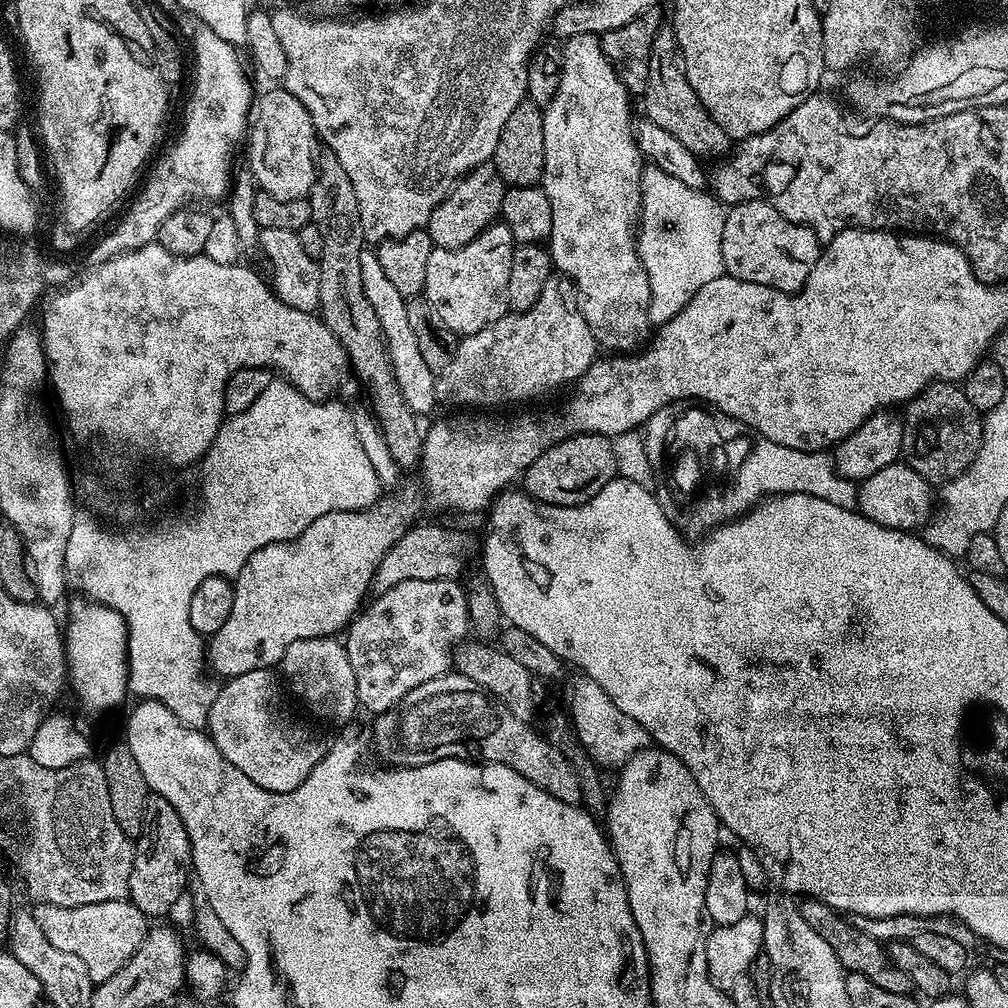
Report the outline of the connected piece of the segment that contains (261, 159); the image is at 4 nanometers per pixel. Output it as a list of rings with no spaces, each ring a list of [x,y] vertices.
[[[268,86],[252,102],[250,127],[246,133],[248,168],[259,191],[283,200],[303,200],[314,186],[318,167],[316,127],[302,102],[283,86]]]

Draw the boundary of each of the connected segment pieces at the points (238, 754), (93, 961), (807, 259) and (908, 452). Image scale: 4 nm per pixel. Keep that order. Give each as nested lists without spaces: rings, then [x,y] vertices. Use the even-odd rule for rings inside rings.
[[[263,668],[231,677],[225,683],[228,685],[212,696],[206,731],[226,762],[230,762],[230,766],[238,766],[250,782],[262,786],[262,790],[289,792],[306,782],[310,770],[318,766],[326,748],[284,705],[281,681],[277,677],[276,681],[272,675],[269,669]]]
[[[115,900],[114,902],[94,902],[86,906],[54,906],[37,903],[34,915],[38,926],[42,926],[42,934],[58,950],[66,950],[77,958],[82,958],[83,965],[94,982],[110,978],[110,974],[118,974],[130,962],[130,958],[142,946],[144,936],[150,927],[149,917],[138,910],[131,900]]]
[[[765,199],[733,204],[727,209],[722,226],[722,262],[725,273],[742,282],[799,292],[806,278],[810,278],[821,251],[822,242],[812,229],[787,220]]]
[[[937,380],[908,401],[902,412],[902,460],[929,482],[961,476],[974,462],[982,446],[982,413],[970,406],[959,383]]]

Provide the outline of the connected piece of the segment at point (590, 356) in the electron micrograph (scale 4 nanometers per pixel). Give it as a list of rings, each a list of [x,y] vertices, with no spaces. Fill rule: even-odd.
[[[550,274],[546,278],[546,286],[542,286],[542,294],[538,294],[538,302],[534,302],[530,310],[509,311],[507,316],[498,318],[498,322],[463,337],[457,343],[450,366],[446,366],[446,370],[436,377],[436,398],[443,403],[445,400],[448,404],[465,404],[468,410],[488,410],[484,408],[532,400],[551,388],[560,388],[568,383],[571,385],[579,380],[597,356],[598,345],[594,334],[590,334],[590,326],[586,326],[586,318],[582,318],[575,284],[568,276]]]

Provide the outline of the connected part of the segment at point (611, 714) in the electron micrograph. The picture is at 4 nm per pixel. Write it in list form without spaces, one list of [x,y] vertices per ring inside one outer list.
[[[580,678],[577,682],[576,689],[572,692],[570,719],[582,746],[597,765],[623,766],[634,754],[649,747],[650,737],[647,730],[638,722],[634,722],[634,718],[622,714],[622,710],[614,706],[610,694],[606,694],[606,690],[602,690],[602,686],[598,686],[593,680]]]

